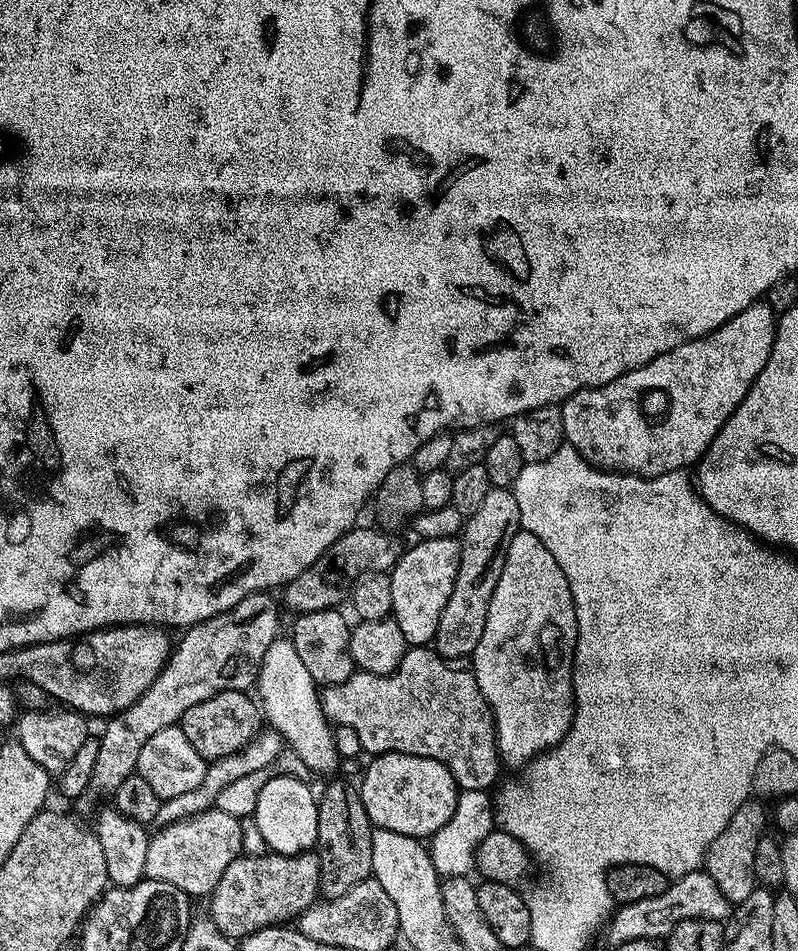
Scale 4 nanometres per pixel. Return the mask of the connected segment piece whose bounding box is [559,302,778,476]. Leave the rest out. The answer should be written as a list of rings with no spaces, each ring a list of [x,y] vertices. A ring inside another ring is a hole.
[[[766,302],[751,304],[746,306],[746,310],[742,310],[742,314],[730,318],[718,330],[714,330],[697,340],[686,342],[682,346],[674,346],[674,350],[646,362],[646,366],[642,366],[638,370],[630,370],[626,374],[622,374],[622,378],[614,378],[614,382],[606,382],[597,388],[583,388],[581,392],[574,393],[569,400],[559,405],[564,423],[565,441],[572,444],[574,450],[578,450],[578,454],[582,454],[582,458],[590,461],[595,468],[602,468],[610,472],[631,472],[634,476],[661,476],[662,474],[691,469],[704,455],[710,442],[714,442],[718,430],[728,421],[730,414],[734,414],[734,410],[742,402],[742,398],[746,398],[748,387],[756,381],[758,374],[762,374],[762,370],[770,358],[770,350],[774,346],[777,319],[777,312]]]

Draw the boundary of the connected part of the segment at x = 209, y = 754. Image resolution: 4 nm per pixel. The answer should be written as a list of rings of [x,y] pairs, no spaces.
[[[248,692],[214,694],[214,698],[206,698],[206,702],[198,702],[198,706],[190,706],[190,710],[182,714],[178,726],[202,759],[211,762],[241,752],[261,731],[262,712],[257,701],[250,697]]]

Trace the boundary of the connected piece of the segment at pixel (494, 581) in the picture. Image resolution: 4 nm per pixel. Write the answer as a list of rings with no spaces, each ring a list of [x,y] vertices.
[[[489,487],[482,506],[467,517],[458,537],[460,542],[460,561],[458,562],[458,578],[454,578],[454,590],[450,590],[450,602],[442,609],[442,618],[438,618],[438,630],[434,641],[437,656],[449,662],[460,662],[471,657],[472,651],[482,638],[482,630],[486,630],[486,614],[490,610],[490,598],[494,598],[494,590],[498,586],[498,578],[502,574],[502,566],[506,562],[506,554],[510,550],[510,542],[514,534],[521,531],[518,502],[511,488]]]

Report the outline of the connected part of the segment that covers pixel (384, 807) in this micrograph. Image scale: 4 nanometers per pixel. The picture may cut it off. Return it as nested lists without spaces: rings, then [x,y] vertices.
[[[381,752],[373,755],[364,772],[364,777],[358,780],[360,801],[368,815],[368,821],[376,828],[394,830],[394,834],[406,834],[417,838],[430,838],[446,822],[450,822],[450,814],[454,814],[454,806],[458,789],[456,780],[450,770],[442,762],[434,758],[422,758],[414,754],[398,754],[397,752]]]

